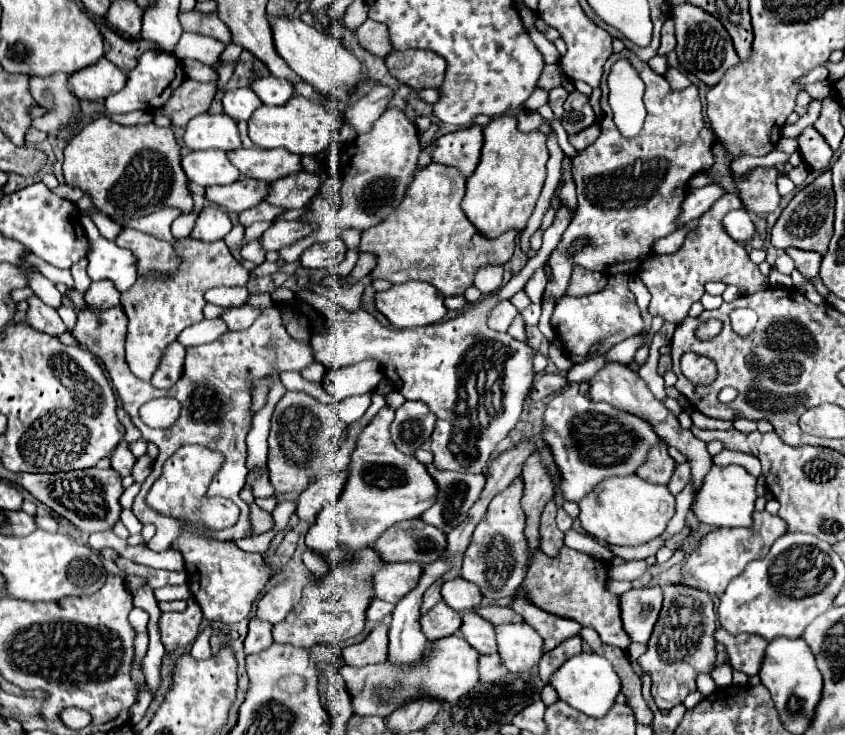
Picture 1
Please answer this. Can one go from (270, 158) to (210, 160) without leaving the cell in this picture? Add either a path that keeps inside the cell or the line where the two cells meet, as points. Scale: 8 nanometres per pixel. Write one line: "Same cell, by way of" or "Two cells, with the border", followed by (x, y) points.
Two cells, with the border (226, 152), (227, 158), (230, 160), (230, 163), (234, 165), (236, 169), (238, 169), (242, 177)

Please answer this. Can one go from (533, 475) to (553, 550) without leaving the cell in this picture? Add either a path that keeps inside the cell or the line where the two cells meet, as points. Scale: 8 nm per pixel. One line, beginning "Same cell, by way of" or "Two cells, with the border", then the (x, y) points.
Two cells, with the border (540, 550), (541, 537), (539, 526), (541, 514), (546, 503), (554, 497)

